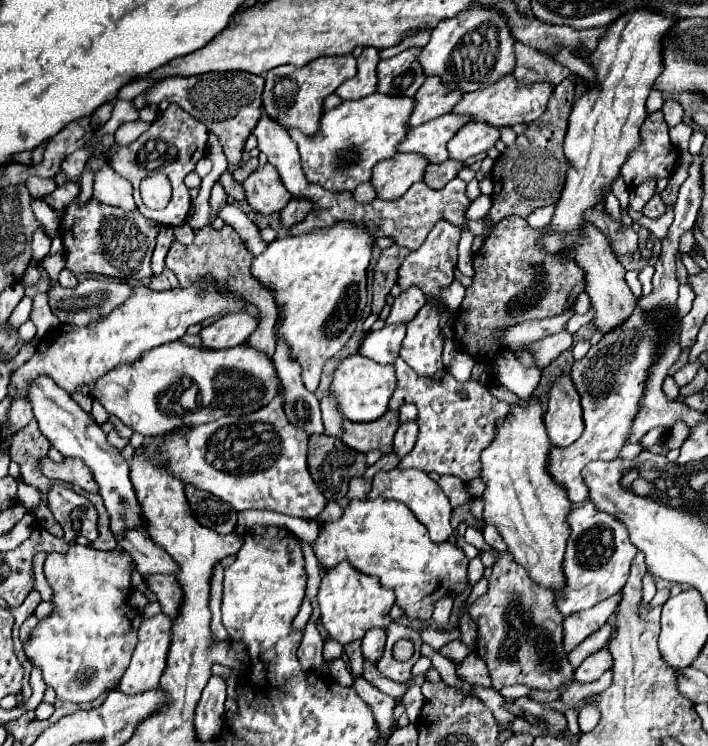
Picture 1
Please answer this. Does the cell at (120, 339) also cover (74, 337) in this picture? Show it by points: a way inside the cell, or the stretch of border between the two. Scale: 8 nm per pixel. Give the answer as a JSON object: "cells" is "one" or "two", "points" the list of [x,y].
{"cells":"one","points":[[97,344]]}

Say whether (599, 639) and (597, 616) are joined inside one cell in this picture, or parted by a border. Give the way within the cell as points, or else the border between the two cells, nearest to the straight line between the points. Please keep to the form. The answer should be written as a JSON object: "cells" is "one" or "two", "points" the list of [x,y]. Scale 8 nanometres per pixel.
{"cells":"two","points":[[568,655],[583,640],[586,640],[591,634],[594,634],[599,628],[608,623]]}

